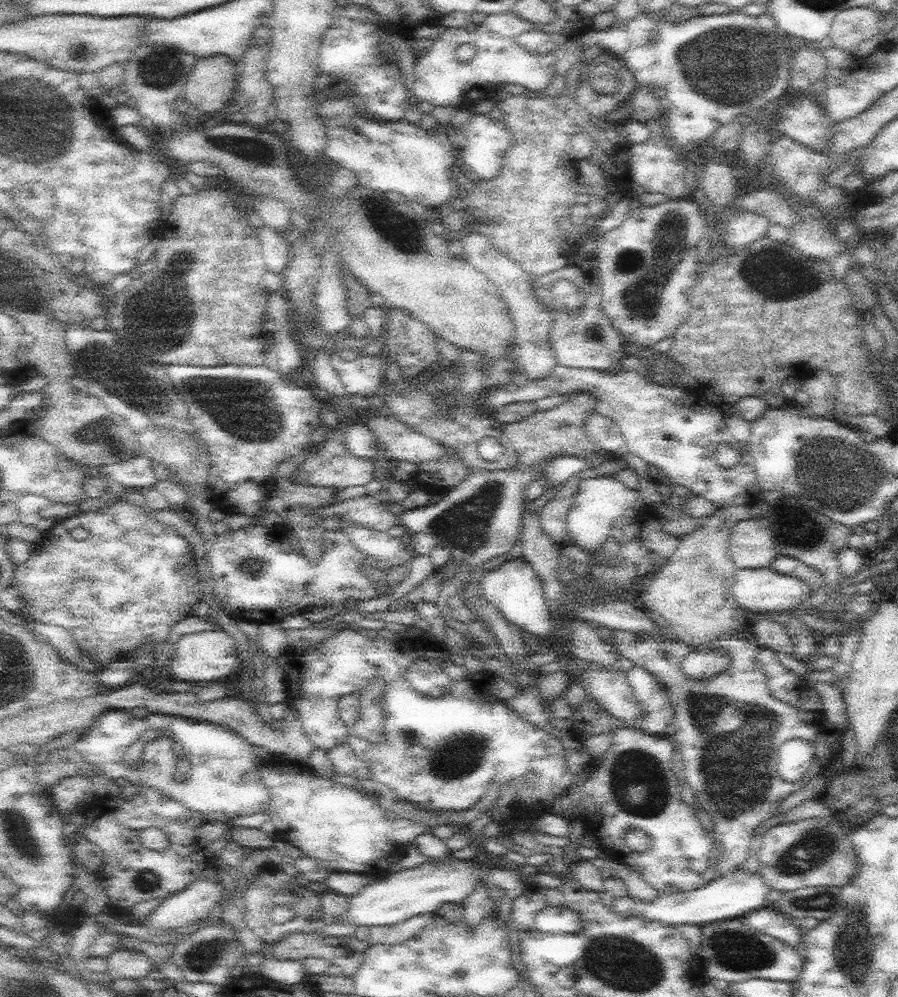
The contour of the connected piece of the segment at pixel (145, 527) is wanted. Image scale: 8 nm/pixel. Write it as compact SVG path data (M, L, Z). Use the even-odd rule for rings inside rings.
M118 500L110 507L104 507L99 511L89 511L88 513L78 511L72 517L58 519L56 524L42 533L42 538L34 544L32 556L26 562L15 567L13 573L13 586L23 593L24 608L22 615L29 620L41 622L42 624L53 624L64 627L78 643L79 650L85 652L88 656L98 663L98 666L104 667L118 661L120 658L127 657L135 648L143 644L166 642L168 641L168 632L170 628L184 620L184 618L194 614L194 604L200 602L202 596L200 591L199 571L196 566L196 557L192 554L192 546L188 540L180 535L174 526L162 523L155 517L151 517L144 507L134 505L134 503L125 500ZM84 527L88 530L89 535L86 539L78 541L72 537L72 530Z

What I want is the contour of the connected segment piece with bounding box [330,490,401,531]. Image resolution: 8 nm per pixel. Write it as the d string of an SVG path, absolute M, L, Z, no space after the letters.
M363 490L352 499L342 500L341 503L332 503L332 514L345 514L356 524L367 526L379 531L387 531L400 524L401 519L392 513L388 504L380 499L379 495L369 495Z

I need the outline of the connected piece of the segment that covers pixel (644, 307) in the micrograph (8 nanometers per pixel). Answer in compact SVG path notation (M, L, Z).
M676 199L656 204L653 207L634 205L623 223L606 232L596 232L592 239L595 246L593 259L601 277L602 313L612 321L614 328L621 332L629 345L642 345L646 349L661 340L672 337L688 319L691 312L689 291L699 282L698 256L696 246L702 237L707 236L711 220L709 212L702 214L696 200Z

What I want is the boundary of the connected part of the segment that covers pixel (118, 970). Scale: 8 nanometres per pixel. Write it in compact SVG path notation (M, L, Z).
M116 949L107 956L107 972L112 980L134 979L151 976L154 962L144 952L133 949Z

